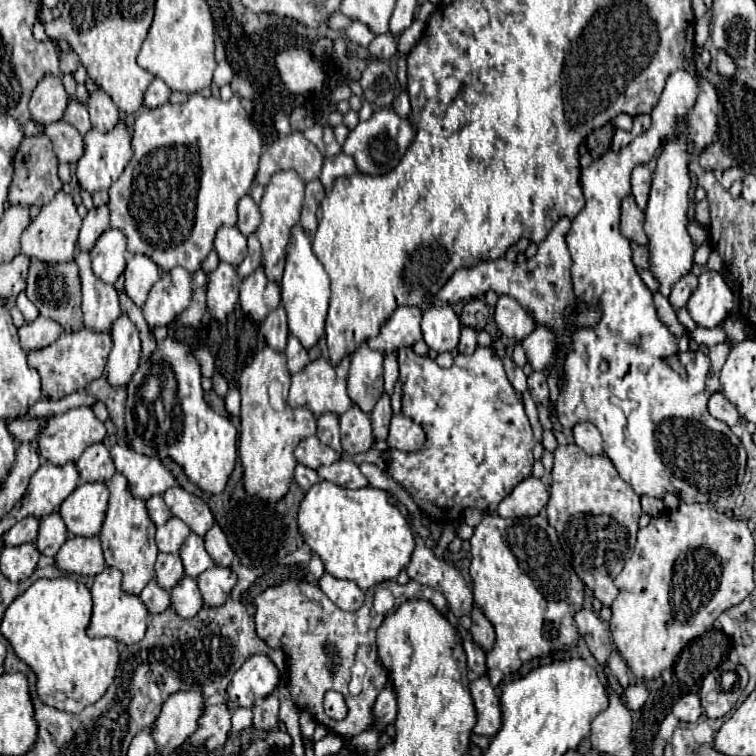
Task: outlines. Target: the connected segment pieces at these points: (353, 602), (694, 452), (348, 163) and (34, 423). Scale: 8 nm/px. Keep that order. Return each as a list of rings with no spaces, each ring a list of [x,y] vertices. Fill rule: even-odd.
[[[324,573],[324,577],[318,581],[320,589],[328,595],[330,601],[334,601],[344,611],[356,611],[364,603],[364,591],[354,585],[354,581],[340,581],[332,577],[330,573]]]
[[[676,71],[668,77],[666,87],[658,105],[652,109],[652,125],[648,131],[638,135],[622,151],[604,153],[590,167],[582,169],[582,191],[586,197],[584,209],[572,221],[572,227],[566,235],[566,243],[572,255],[572,281],[576,297],[588,305],[600,307],[602,319],[594,327],[586,327],[574,333],[574,351],[566,359],[566,389],[560,393],[558,421],[564,429],[572,429],[578,421],[590,421],[596,425],[604,439],[604,453],[614,463],[618,475],[632,485],[638,495],[652,495],[662,499],[666,493],[674,493],[680,501],[696,503],[708,501],[716,503],[720,491],[736,489],[746,471],[746,451],[740,439],[730,431],[730,427],[708,413],[708,397],[712,395],[706,389],[706,375],[710,369],[710,359],[700,351],[690,351],[680,355],[676,347],[676,337],[668,327],[658,319],[652,293],[640,281],[638,271],[632,263],[632,245],[620,233],[620,201],[630,195],[630,173],[636,165],[648,163],[662,141],[674,133],[676,119],[682,119],[686,111],[692,109],[698,97],[698,75],[688,71]],[[680,355],[684,375],[676,373],[664,363],[662,357]],[[602,361],[610,363],[610,369],[604,373],[598,369]]]
[[[338,153],[338,155],[328,157],[328,159],[324,161],[324,169],[322,169],[322,173],[320,173],[320,183],[324,185],[326,191],[330,191],[332,185],[334,185],[334,181],[336,181],[338,177],[350,177],[350,175],[354,175],[356,171],[358,171],[358,169],[356,169],[354,159],[352,159],[350,155]]]
[[[30,419],[30,421],[12,421],[8,427],[8,433],[18,439],[18,443],[32,443],[34,439],[38,439],[38,433],[44,425],[44,419]]]

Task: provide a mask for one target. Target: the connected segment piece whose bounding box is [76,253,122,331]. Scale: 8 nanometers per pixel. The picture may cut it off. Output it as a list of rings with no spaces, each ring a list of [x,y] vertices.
[[[78,253],[76,263],[82,279],[82,313],[84,325],[94,331],[110,331],[110,325],[122,315],[114,285],[106,285],[94,277],[90,269],[90,255]]]

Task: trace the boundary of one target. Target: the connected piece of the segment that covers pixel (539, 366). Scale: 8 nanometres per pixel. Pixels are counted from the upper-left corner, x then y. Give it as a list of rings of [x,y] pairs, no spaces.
[[[536,327],[526,339],[520,341],[520,345],[526,351],[528,363],[532,365],[534,371],[548,371],[552,367],[556,339],[550,329]]]

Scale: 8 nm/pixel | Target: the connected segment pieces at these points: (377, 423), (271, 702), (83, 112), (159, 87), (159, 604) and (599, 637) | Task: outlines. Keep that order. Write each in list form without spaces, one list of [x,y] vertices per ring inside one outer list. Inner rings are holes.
[[[384,393],[380,397],[380,401],[376,403],[374,411],[370,413],[372,417],[372,429],[374,429],[374,437],[376,441],[386,441],[386,433],[390,427],[390,419],[392,419],[392,409],[390,409],[390,397]]]
[[[272,693],[268,695],[266,699],[258,701],[254,707],[252,707],[252,713],[254,713],[254,729],[256,731],[272,731],[280,725],[280,719],[278,719],[278,695]]]
[[[68,103],[62,121],[70,123],[74,129],[78,129],[80,135],[86,135],[92,129],[92,123],[88,119],[88,109],[82,103]]]
[[[154,79],[152,83],[150,83],[150,87],[148,87],[148,91],[146,91],[146,97],[144,97],[144,105],[146,107],[160,107],[160,105],[164,105],[164,103],[168,103],[168,99],[170,99],[170,87],[162,81],[162,79]]]
[[[152,579],[144,591],[140,593],[140,601],[146,605],[148,613],[156,615],[156,613],[162,613],[170,607],[170,593],[162,587],[158,587],[158,583]]]
[[[588,609],[578,611],[574,619],[576,619],[580,635],[588,643],[592,655],[596,657],[596,661],[602,667],[606,667],[610,651],[612,651],[612,645],[610,645],[610,637],[608,637],[608,629],[606,629],[604,621],[594,611],[588,611]]]

